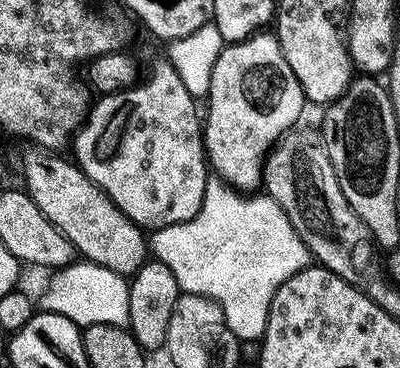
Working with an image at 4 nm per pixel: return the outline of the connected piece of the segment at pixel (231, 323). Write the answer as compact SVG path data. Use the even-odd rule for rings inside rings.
M217 175L211 176L209 183L206 184L206 198L202 204L202 209L197 215L188 223L180 223L179 225L173 225L167 229L157 230L157 232L149 238L148 249L152 254L153 260L164 263L164 267L168 267L168 271L172 271L172 275L176 275L176 283L182 288L183 294L204 296L218 303L220 307L223 308L223 313L226 316L227 330L236 334L244 343L250 343L250 341L254 341L254 343L261 342L262 336L266 334L272 299L276 299L276 291L280 291L280 287L284 287L284 283L288 283L288 279L292 279L292 275L296 275L300 271L311 268L312 265L310 249L300 239L296 227L292 227L288 215L284 215L282 208L280 208L273 199L268 195L243 195L239 190L235 189L233 185L226 184L226 182Z

